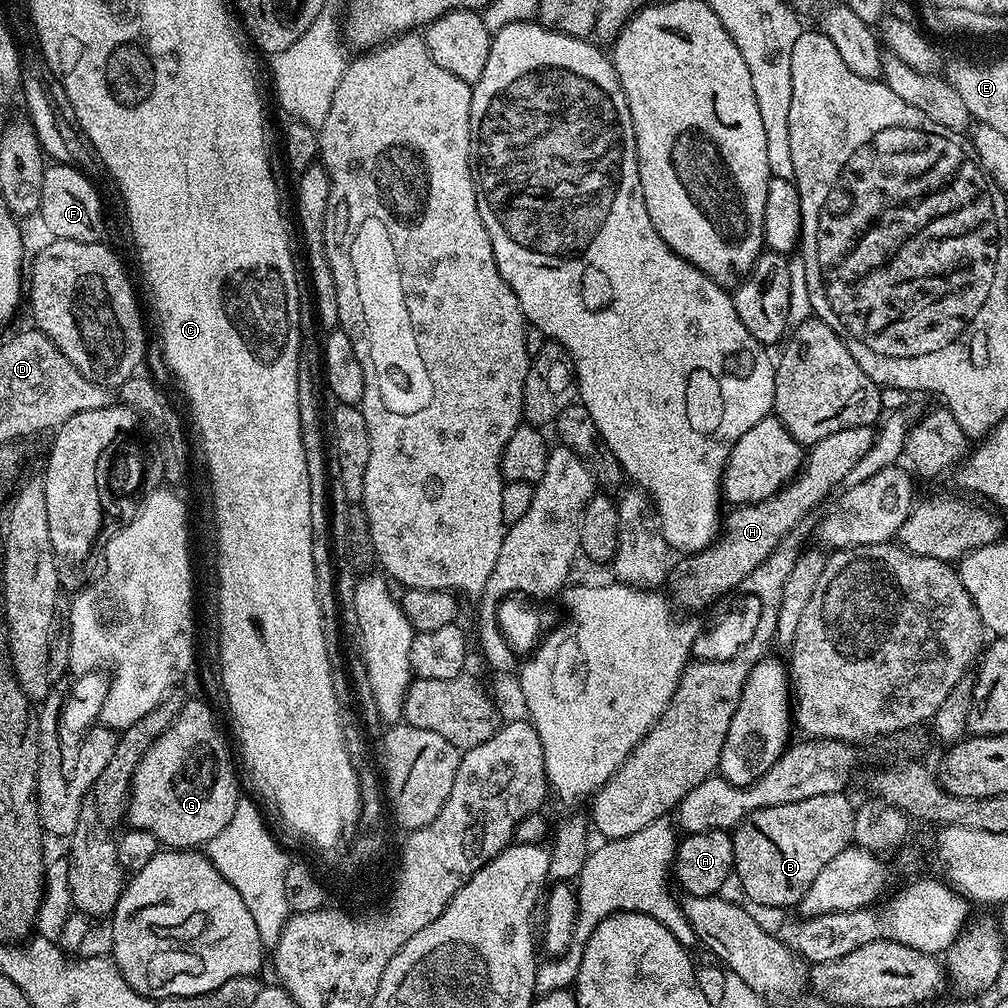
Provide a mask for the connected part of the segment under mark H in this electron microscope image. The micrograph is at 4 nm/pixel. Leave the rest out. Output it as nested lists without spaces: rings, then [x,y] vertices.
[[[870,424],[862,426],[850,426],[846,430],[838,430],[838,434],[830,434],[822,438],[822,442],[811,445],[807,449],[806,457],[795,478],[783,488],[780,488],[770,498],[766,498],[757,504],[741,504],[731,509],[732,513],[725,515],[722,520],[722,531],[717,536],[716,541],[710,546],[703,548],[701,552],[690,552],[679,557],[680,561],[673,563],[668,570],[666,581],[666,592],[671,603],[677,609],[688,614],[700,614],[703,608],[714,603],[719,596],[724,596],[727,592],[735,593],[739,584],[748,574],[758,569],[779,543],[782,542],[786,534],[794,529],[798,522],[802,521],[806,515],[817,511],[824,499],[828,500],[832,491],[843,484],[846,473],[854,467],[854,462],[859,462],[865,456],[866,450],[870,450],[872,444],[876,443],[877,429]]]

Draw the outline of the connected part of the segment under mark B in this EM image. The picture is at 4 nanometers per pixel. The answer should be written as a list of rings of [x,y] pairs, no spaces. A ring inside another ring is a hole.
[[[844,792],[818,794],[818,798],[802,798],[802,802],[786,802],[786,806],[766,806],[745,816],[731,833],[734,846],[734,874],[740,879],[745,897],[751,903],[774,906],[785,910],[795,909],[800,899],[814,886],[814,878],[830,858],[842,854],[852,843],[856,809]]]

